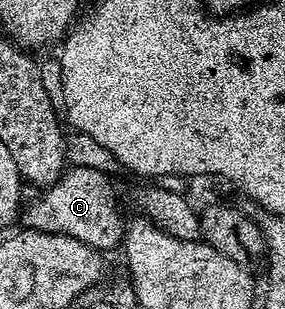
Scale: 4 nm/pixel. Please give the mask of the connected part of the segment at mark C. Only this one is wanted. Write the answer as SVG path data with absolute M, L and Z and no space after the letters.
M77 165L66 168L54 185L42 188L33 202L23 209L24 228L38 229L44 233L62 233L79 239L98 251L113 249L122 244L127 221L121 218L117 206L117 193L109 177L93 165Z

